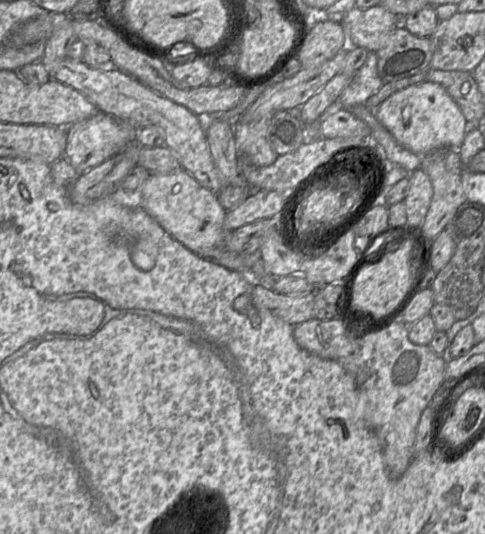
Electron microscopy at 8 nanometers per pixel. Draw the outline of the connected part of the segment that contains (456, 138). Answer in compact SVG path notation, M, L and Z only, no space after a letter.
M427 80L392 94L378 106L375 116L398 143L421 156L439 149L458 149L469 130L469 123L447 89Z

